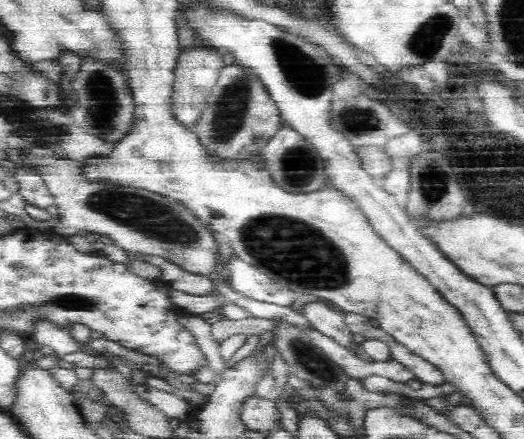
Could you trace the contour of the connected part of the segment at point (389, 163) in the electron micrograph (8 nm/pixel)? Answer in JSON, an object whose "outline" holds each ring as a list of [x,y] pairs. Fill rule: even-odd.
{"outline":[[[363,145],[355,147],[355,152],[359,155],[362,167],[376,180],[380,181],[391,168],[402,165],[399,156],[391,155],[385,145]]]}

